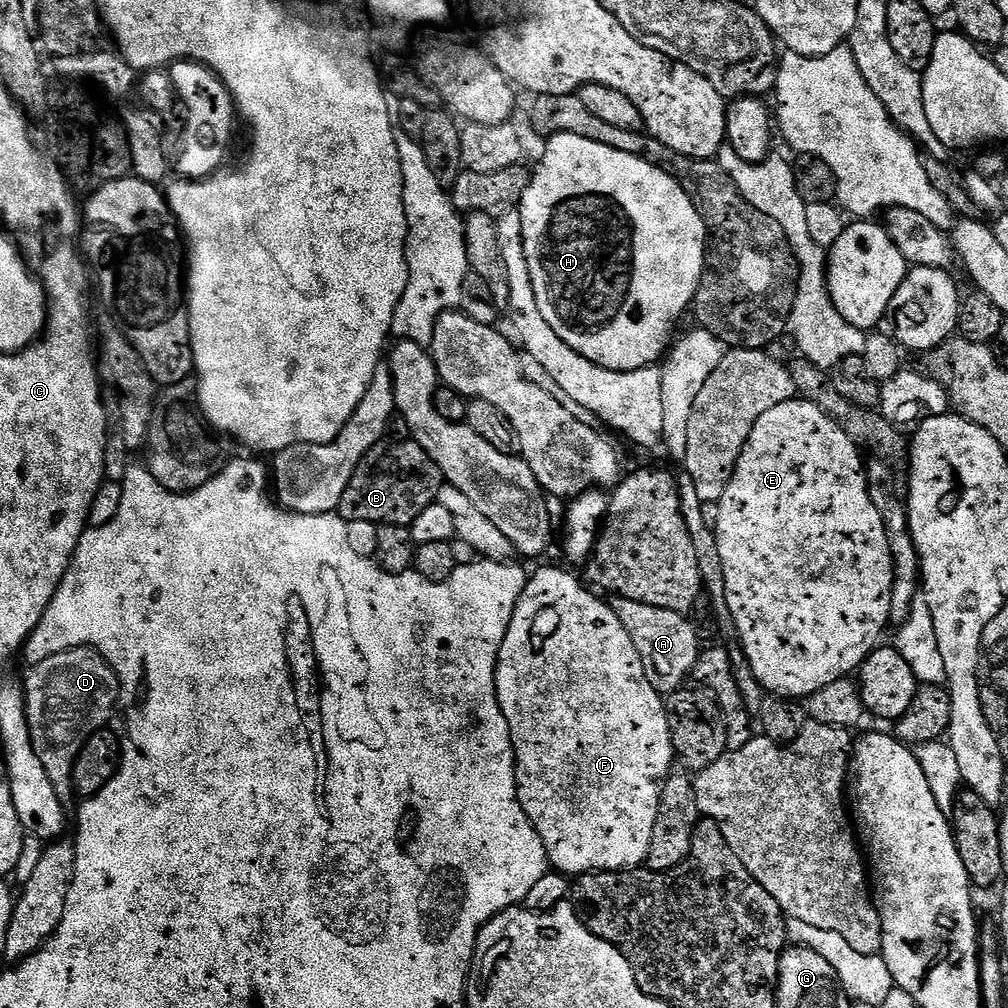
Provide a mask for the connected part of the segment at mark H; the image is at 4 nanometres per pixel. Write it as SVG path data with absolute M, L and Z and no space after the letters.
M558 134L551 137L547 143L548 149L545 150L536 172L534 168L531 173L528 188L518 205L522 218L526 266L530 270L530 282L534 286L538 310L542 310L542 318L550 322L550 330L554 330L554 334L558 334L558 338L562 338L562 342L566 342L570 350L582 354L582 358L606 370L629 372L653 367L669 351L670 341L673 339L672 331L675 330L680 315L691 309L692 300L704 273L708 229L704 227L698 210L692 205L692 199L682 190L676 179L661 168L655 168L642 157L614 150L610 146L602 146L598 142L590 142L590 138L578 138L578 134Z

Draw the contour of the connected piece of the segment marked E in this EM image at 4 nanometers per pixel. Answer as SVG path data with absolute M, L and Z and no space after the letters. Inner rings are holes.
M787 400L774 406L774 410L766 410L766 414L762 414L762 418L754 422L754 430L750 430L750 438L730 478L730 486L726 486L726 494L722 494L722 498L715 505L714 527L718 554L722 558L722 574L726 578L726 602L730 606L730 620L731 623L736 623L740 644L744 647L741 648L742 654L750 662L750 670L756 681L763 686L765 693L789 698L807 698L822 690L822 686L830 686L830 682L851 677L872 653L873 648L881 643L880 635L883 634L884 627L889 627L895 568L892 565L883 518L870 498L865 463L861 449L848 437L846 430L837 420L832 420L817 404L811 404L809 400Z

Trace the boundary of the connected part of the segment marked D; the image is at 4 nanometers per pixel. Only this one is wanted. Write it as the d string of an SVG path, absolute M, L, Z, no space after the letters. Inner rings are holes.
M71 648L59 652L54 654L54 658L46 658L46 662L31 665L27 671L28 677L23 677L22 683L30 742L58 798L68 806L74 800L74 762L88 736L109 727L118 708L120 680L106 658L92 648Z

